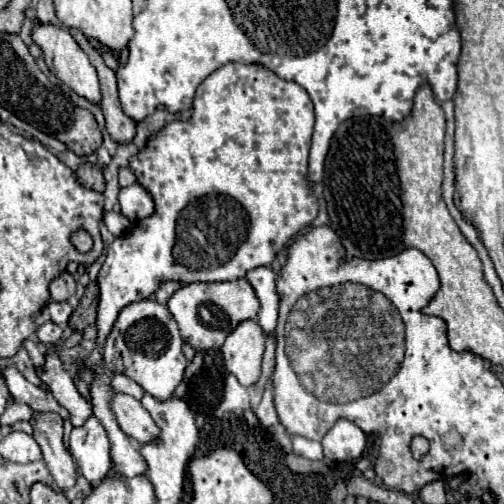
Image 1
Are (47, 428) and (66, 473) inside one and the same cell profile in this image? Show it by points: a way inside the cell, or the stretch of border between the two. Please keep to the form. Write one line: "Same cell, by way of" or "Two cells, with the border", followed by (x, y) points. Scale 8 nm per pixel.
Same cell, by way of (57, 451)

